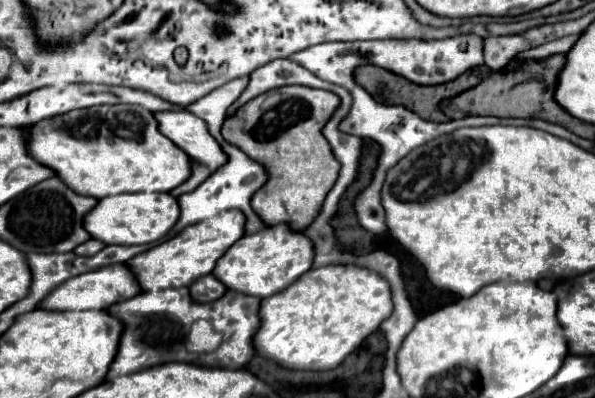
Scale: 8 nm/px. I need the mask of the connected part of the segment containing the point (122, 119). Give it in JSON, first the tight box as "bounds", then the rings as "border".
{"bounds":[25,104,191,200],"border":[[[115,104],[71,110],[29,126],[25,134],[25,148],[33,160],[41,162],[41,166],[51,168],[73,192],[81,196],[93,196],[97,200],[123,192],[171,192],[191,174],[189,156],[157,130],[153,114],[141,106]]]}

